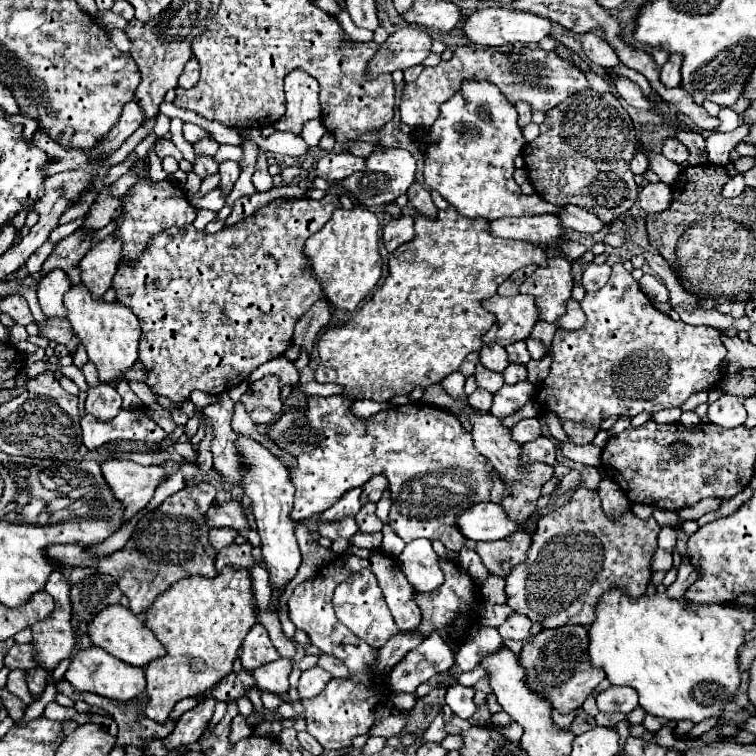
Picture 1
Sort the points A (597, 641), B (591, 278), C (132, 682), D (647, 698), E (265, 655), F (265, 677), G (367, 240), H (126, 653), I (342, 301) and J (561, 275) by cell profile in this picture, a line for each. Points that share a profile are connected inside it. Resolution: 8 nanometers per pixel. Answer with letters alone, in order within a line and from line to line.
A D
B
C
E
F
G I
H
J

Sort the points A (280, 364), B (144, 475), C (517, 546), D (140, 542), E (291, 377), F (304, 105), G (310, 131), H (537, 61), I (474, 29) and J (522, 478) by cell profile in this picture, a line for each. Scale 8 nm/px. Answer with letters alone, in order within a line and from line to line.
A E
B
C
D
F
G
H
I
J

